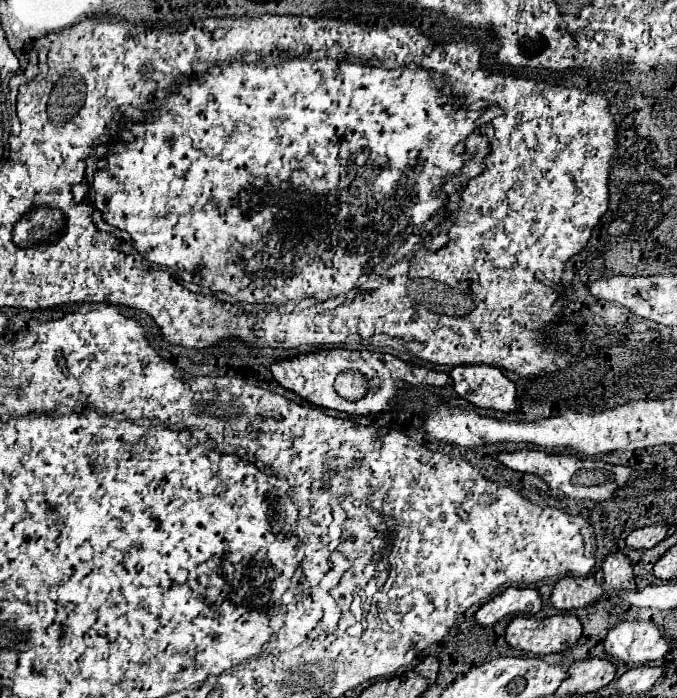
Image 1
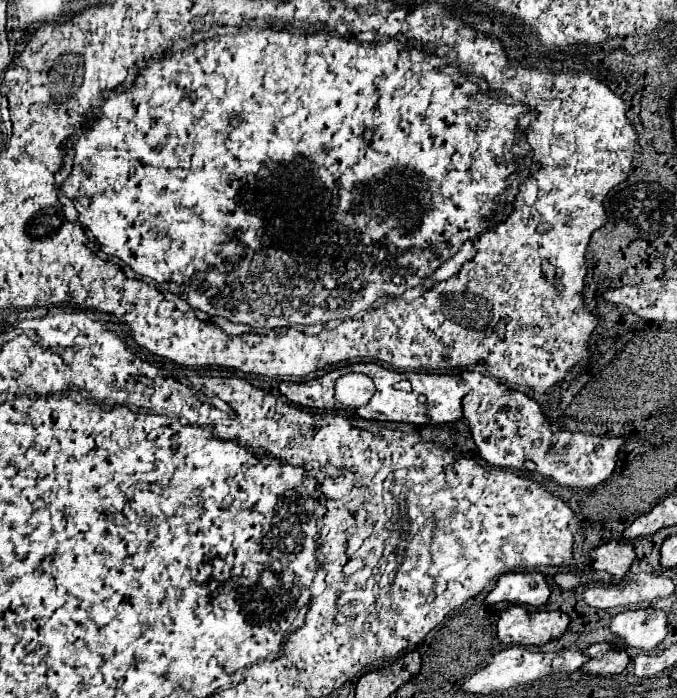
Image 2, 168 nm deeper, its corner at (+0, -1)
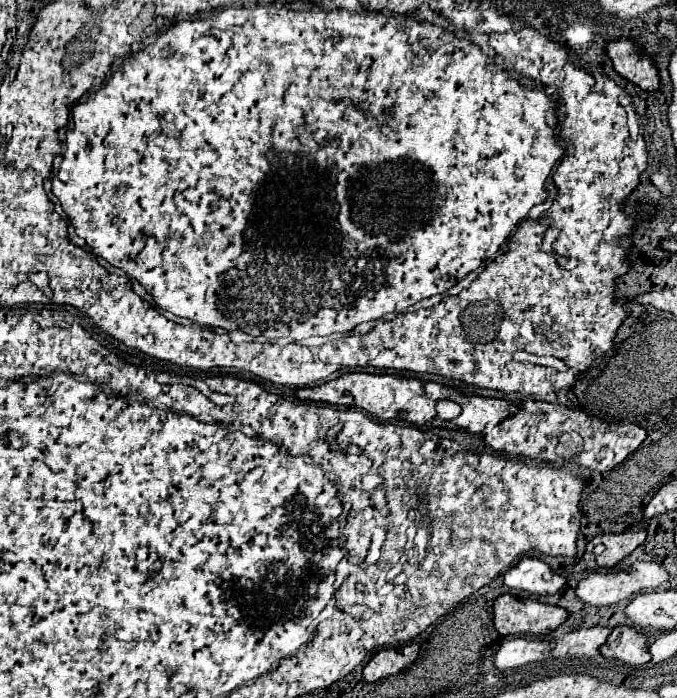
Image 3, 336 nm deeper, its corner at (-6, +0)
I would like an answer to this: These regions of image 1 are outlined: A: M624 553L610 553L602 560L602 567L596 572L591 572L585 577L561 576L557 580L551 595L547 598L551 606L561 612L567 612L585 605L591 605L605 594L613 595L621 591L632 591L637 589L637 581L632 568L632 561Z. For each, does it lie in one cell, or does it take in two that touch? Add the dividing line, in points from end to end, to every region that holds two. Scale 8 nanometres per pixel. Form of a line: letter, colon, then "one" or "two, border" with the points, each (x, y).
A: one

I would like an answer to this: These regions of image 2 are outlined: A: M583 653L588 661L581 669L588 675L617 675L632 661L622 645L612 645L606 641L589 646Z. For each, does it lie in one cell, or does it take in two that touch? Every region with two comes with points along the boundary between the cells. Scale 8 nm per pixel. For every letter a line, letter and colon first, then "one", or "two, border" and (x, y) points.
A: one

